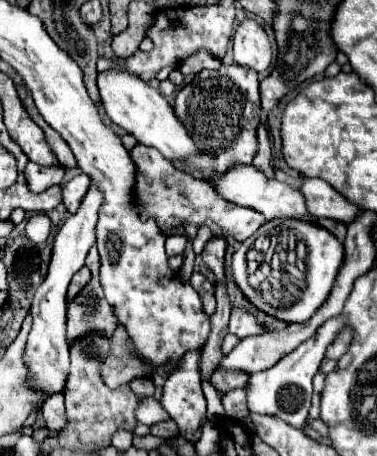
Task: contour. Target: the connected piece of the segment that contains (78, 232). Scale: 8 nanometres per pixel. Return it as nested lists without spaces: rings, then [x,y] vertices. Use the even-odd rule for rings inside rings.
[[[90,178],[90,186],[86,196],[82,198],[82,204],[76,214],[72,214],[64,226],[58,230],[54,236],[52,244],[52,258],[48,266],[48,274],[44,282],[38,286],[34,300],[32,300],[32,330],[28,336],[26,344],[26,364],[36,374],[38,388],[44,390],[46,394],[62,392],[64,390],[64,380],[66,380],[66,370],[70,366],[70,354],[66,350],[66,290],[70,284],[70,278],[84,266],[84,258],[90,250],[90,246],[96,242],[96,222],[98,222],[98,212],[102,206],[102,190],[98,184]]]

